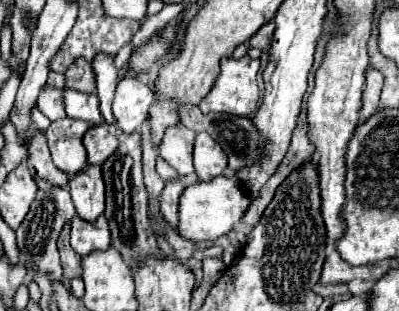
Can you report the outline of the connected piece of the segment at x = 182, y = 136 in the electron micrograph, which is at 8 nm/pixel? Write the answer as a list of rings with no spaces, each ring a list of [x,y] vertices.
[[[183,123],[167,127],[161,145],[159,155],[179,173],[189,175],[193,173],[193,141],[195,133],[187,129]]]

